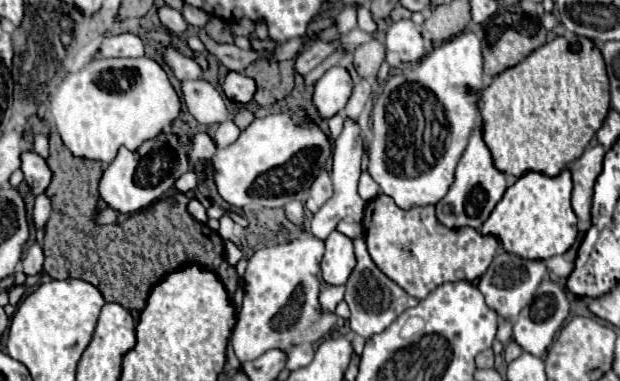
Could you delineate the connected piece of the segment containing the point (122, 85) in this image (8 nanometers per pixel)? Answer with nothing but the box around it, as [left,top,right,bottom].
[51,58,181,162]

